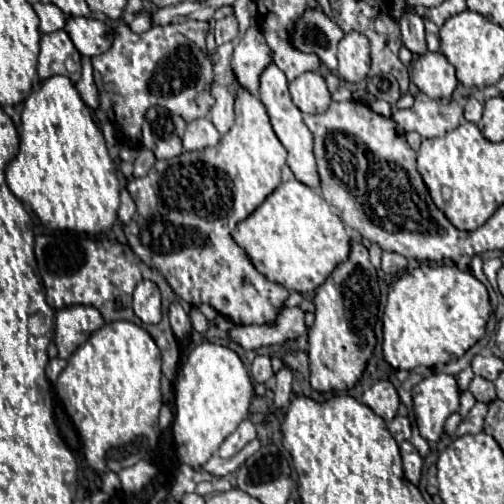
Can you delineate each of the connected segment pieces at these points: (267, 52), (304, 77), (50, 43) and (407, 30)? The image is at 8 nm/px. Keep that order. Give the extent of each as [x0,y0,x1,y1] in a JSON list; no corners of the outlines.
[[231,26,273,94],[289,72,331,114],[39,30,81,84],[399,8,427,56]]

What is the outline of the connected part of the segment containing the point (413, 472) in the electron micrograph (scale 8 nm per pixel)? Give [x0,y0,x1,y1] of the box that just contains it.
[401,442,423,484]

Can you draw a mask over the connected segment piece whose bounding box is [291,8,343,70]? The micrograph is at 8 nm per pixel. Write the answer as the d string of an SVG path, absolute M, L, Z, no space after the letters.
M317 8L307 10L297 20L291 42L301 52L315 52L329 70L337 70L337 44L341 38L343 30Z

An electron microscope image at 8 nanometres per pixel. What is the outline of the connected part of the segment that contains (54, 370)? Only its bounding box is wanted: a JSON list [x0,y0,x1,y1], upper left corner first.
[47,358,67,382]

